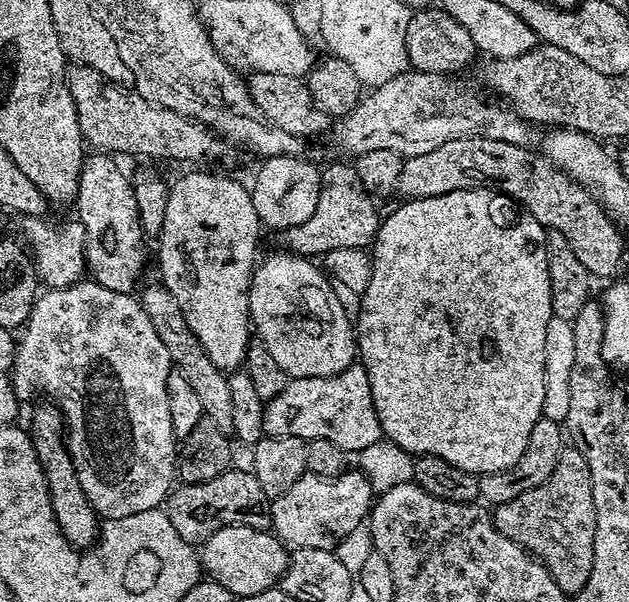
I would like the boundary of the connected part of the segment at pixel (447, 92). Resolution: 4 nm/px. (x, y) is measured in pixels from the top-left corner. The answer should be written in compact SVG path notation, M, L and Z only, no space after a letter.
M408 71L368 93L371 93L368 97L367 94L360 96L351 113L334 122L335 145L344 158L354 159L369 151L393 151L406 159L429 155L429 151L441 147L441 143L449 143L449 139L466 137L530 146L537 132L536 126L524 121L514 109L490 96L482 97L477 90L445 73Z

